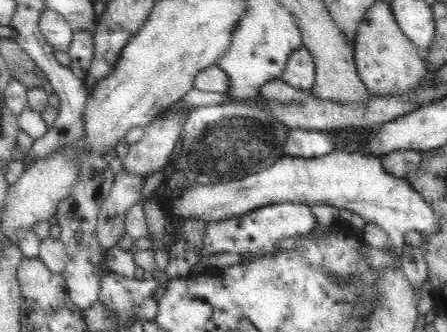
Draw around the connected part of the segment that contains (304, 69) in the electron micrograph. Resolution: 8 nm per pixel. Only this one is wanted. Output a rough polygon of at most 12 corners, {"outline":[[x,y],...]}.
{"outline":[[292,52],[281,78],[299,90],[315,81],[314,58]]}

